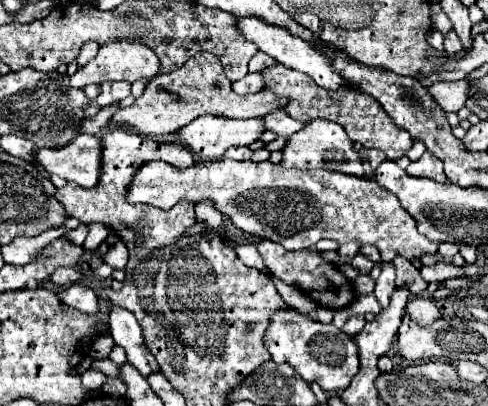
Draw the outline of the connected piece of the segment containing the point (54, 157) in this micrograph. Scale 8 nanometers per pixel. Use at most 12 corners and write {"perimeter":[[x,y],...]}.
{"perimeter":[[76,135],[58,149],[36,149],[50,175],[94,189],[102,173],[96,135]]}

